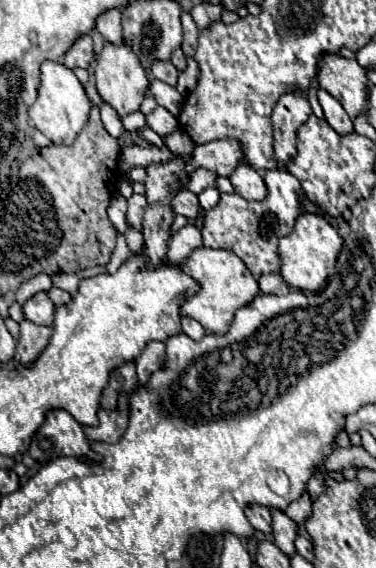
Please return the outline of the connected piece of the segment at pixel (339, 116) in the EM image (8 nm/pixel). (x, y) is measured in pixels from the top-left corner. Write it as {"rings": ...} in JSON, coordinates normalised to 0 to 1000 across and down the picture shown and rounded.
{"rings":[[[846,158],[846,176],[851,176],[851,187],[862,194],[862,208],[904,239],[941,232],[941,218],[936,218],[931,204],[915,197],[910,183],[888,169],[878,169],[867,158]]]}

